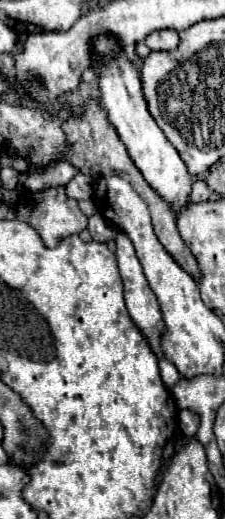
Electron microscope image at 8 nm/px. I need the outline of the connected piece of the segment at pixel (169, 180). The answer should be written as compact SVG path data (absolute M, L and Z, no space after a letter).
M99 34L91 38L91 68L99 78L101 102L107 110L111 126L117 130L121 142L125 144L131 160L149 182L149 186L171 204L175 212L189 202L191 194L191 176L185 162L177 154L175 146L167 140L163 130L157 126L153 116L147 110L147 100L143 96L143 82L139 68L129 60L125 50L119 46L119 40L113 34Z

